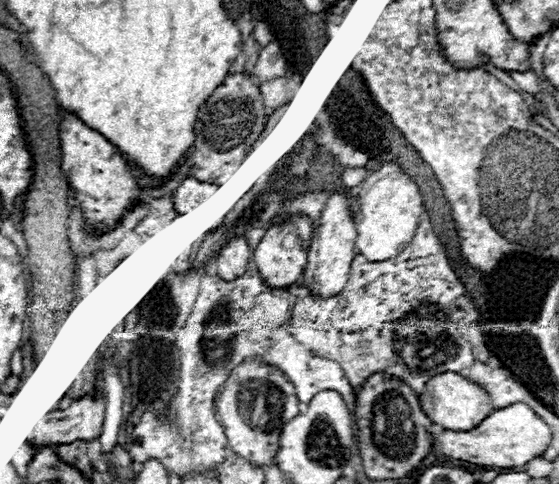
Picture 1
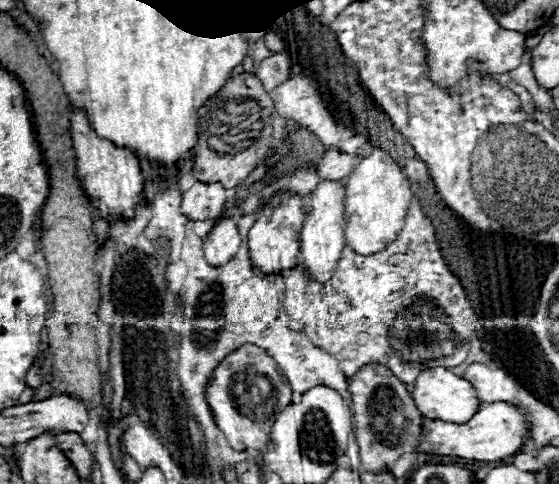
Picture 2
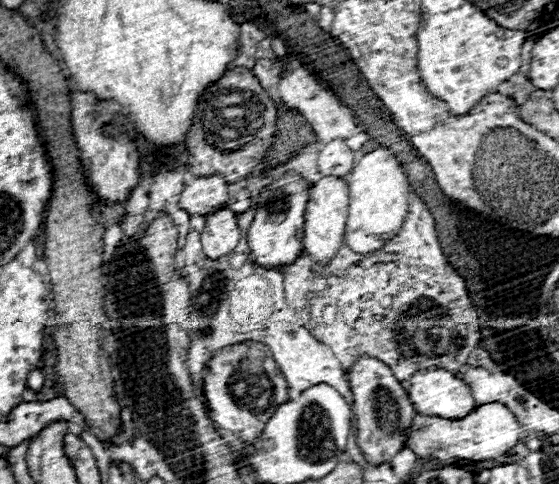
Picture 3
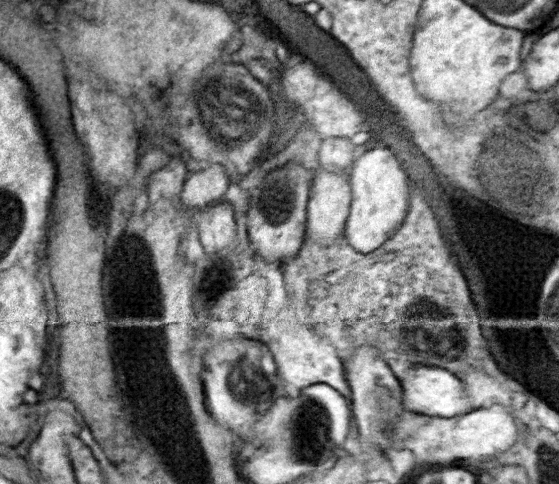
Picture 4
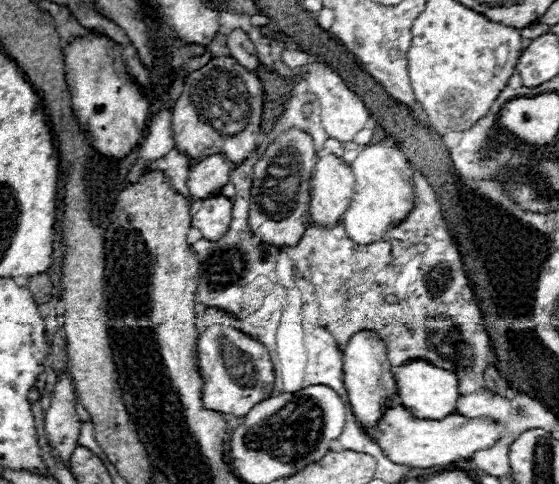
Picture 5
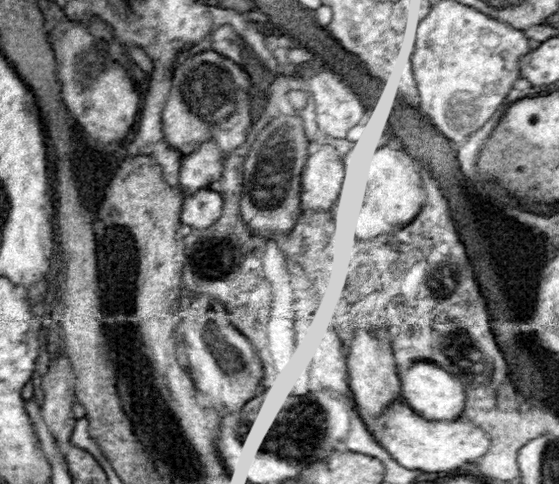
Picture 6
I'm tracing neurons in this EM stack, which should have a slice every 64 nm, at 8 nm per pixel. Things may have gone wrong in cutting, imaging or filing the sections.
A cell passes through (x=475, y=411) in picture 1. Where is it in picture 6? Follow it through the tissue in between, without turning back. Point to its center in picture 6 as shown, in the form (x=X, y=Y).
(x=430, y=390)

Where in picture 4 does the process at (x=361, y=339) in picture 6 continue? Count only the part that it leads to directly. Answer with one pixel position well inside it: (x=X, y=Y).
(x=377, y=395)

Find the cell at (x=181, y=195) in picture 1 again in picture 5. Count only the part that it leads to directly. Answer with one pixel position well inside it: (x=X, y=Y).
(x=205, y=181)

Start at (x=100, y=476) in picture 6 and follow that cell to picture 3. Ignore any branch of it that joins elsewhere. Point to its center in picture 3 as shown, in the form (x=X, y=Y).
(x=86, y=469)

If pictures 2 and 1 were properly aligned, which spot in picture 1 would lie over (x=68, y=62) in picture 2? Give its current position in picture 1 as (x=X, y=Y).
(x=60, y=56)

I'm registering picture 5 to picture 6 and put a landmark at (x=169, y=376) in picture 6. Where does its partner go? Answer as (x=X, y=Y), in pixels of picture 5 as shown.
(x=178, y=380)

